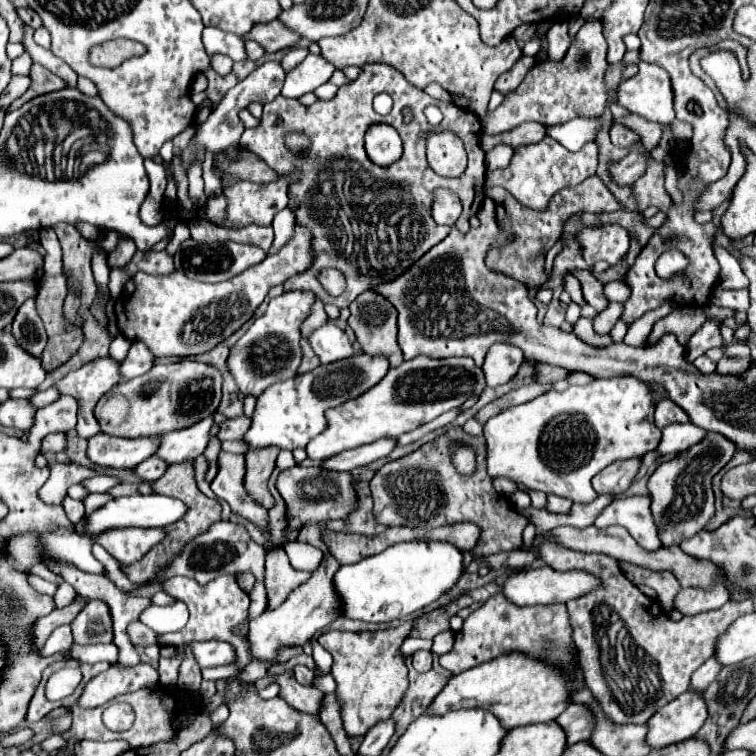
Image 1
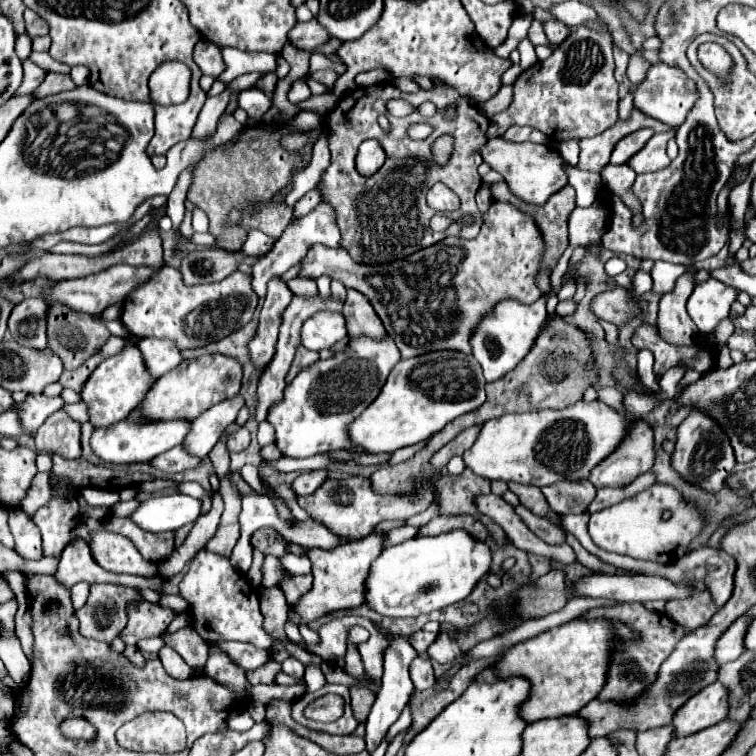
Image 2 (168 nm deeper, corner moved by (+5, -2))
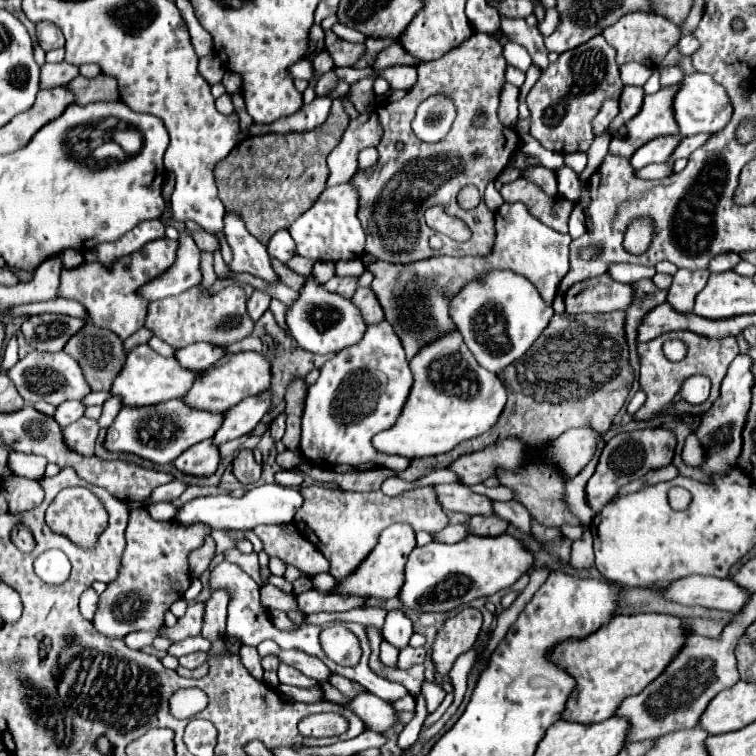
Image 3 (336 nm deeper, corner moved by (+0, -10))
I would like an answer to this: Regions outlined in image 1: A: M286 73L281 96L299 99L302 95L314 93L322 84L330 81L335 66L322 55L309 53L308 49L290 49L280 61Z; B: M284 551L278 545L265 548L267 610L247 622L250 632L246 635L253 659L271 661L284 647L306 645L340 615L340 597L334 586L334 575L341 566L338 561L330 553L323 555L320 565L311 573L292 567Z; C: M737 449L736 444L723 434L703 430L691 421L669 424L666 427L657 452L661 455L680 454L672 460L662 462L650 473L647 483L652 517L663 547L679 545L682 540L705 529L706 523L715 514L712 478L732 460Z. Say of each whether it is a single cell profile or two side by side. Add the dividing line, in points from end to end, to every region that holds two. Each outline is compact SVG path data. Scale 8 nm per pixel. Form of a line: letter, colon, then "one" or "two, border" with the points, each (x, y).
A: two, border (309, 53), (297, 64), (286, 73)
B: two, border (311, 573), (284, 601), (273, 609), (267, 610)
C: two, border (707, 431), (700, 441), (679, 452)

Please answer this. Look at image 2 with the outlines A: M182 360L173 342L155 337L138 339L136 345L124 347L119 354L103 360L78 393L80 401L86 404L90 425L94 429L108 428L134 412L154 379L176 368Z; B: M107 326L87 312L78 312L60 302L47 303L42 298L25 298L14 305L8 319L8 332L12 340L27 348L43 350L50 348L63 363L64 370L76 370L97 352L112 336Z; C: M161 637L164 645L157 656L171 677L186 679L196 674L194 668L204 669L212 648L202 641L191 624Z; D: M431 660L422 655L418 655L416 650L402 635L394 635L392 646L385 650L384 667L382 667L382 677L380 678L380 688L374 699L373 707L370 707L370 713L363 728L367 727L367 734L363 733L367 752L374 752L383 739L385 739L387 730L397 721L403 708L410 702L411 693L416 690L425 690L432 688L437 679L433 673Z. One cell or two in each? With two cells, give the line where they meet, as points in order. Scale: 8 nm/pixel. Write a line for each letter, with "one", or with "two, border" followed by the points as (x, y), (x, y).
A: two, border (136, 344), (141, 354), (141, 361), (153, 379)
B: two, border (48, 303), (45, 310), (45, 333), (48, 346)
C: two, border (164, 645), (166, 644), (171, 647), (192, 669)
D: two, border (417, 654), (408, 666), (408, 673), (414, 688)

